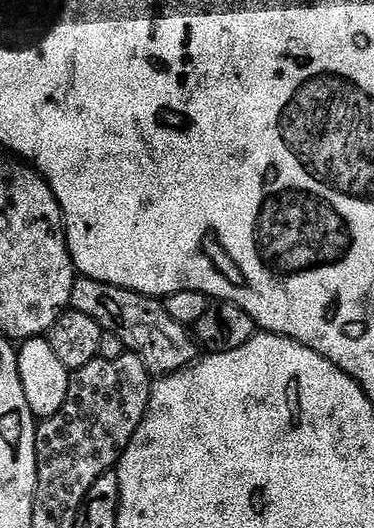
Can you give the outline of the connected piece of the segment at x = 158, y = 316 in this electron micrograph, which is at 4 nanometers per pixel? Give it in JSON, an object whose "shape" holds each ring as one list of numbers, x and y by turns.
{"shape":[[81,276,73,283,69,304,83,316,91,316,105,333,119,336,128,353,140,356,150,375,174,374,198,361,199,343,190,327,171,320,164,301,156,297]]}

